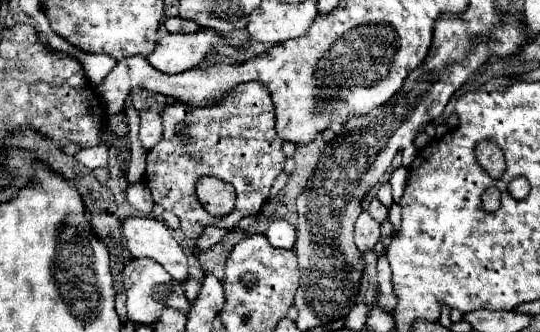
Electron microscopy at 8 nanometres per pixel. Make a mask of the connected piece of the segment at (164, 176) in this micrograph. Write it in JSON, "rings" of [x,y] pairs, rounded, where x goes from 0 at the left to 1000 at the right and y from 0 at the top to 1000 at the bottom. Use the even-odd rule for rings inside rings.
{"rings":[[[457,247],[443,253],[428,289],[409,301],[398,319],[380,325],[357,325],[335,307],[324,307],[302,331],[302,422],[283,440],[272,464],[272,518],[269,518],[269,554],[283,584],[283,608],[298,614],[306,633],[320,639],[331,669],[335,693],[346,717],[369,717],[383,681],[413,687],[413,693],[435,693],[443,663],[454,651],[480,645],[483,620],[498,596],[498,572],[513,536],[513,524],[524,518],[528,464],[524,464],[524,416],[517,416],[509,392],[509,331],[506,307],[498,295],[498,271],[480,247]],[[372,530],[398,530],[413,548],[424,548],[439,578],[439,627],[409,657],[391,651],[376,633],[372,608],[361,590],[361,548]]]}

